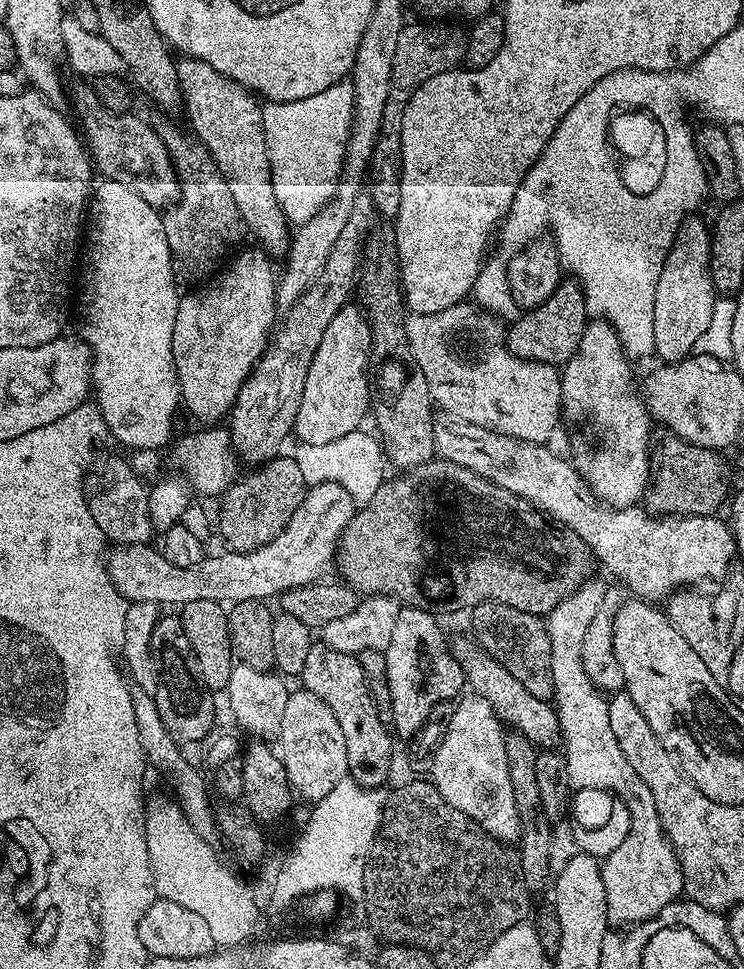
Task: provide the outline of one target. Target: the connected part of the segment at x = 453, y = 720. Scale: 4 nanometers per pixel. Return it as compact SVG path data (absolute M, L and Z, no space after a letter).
M464 694L451 709L448 717L448 733L432 754L430 779L435 784L438 794L454 806L454 810L462 810L483 832L489 832L496 840L516 842L520 838L520 815L518 802L514 802L514 786L510 786L510 768L506 766L505 725L496 717L492 704L486 698L475 694Z

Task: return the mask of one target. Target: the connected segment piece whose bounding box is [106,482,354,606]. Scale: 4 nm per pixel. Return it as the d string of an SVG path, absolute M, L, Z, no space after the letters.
M322 482L309 487L304 501L294 510L288 524L258 550L233 552L224 550L221 556L205 555L198 566L174 566L166 562L159 547L148 544L121 544L107 553L106 563L112 585L129 604L150 602L157 606L203 600L221 602L267 601L268 596L279 597L280 593L303 584L323 581L328 571L333 571L336 549L344 527L352 521L354 503L352 496L334 482Z

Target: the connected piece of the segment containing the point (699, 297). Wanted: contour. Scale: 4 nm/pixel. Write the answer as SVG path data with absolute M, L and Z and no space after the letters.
M700 214L685 216L654 290L654 346L655 355L661 356L661 361L675 362L693 355L706 326L710 326L710 314L714 312L714 302L718 299L710 274L711 245L709 221L704 221Z

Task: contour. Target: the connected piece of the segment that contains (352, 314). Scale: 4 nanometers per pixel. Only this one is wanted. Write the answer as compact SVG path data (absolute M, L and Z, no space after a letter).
M356 306L338 310L330 326L326 326L322 346L318 346L318 354L314 354L314 362L310 362L310 374L306 374L306 390L302 390L302 406L298 406L294 429L299 443L321 445L333 442L364 424L364 415L370 412L371 354L370 326L363 311Z

